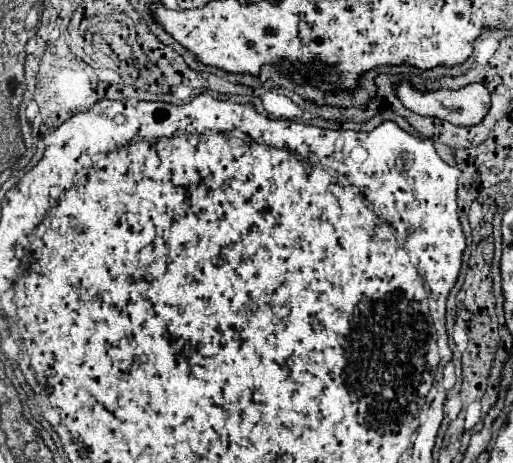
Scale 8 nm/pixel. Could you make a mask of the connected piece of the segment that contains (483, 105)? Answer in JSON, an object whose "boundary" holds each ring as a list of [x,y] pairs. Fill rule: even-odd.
{"boundary":[[[398,84],[396,88],[400,102],[410,108],[412,112],[420,114],[420,116],[434,116],[440,120],[448,120],[456,126],[476,126],[484,120],[484,116],[490,110],[490,92],[484,84],[468,84],[460,90],[438,90],[438,92],[428,92],[428,94],[420,94],[416,92],[410,84]]]}

